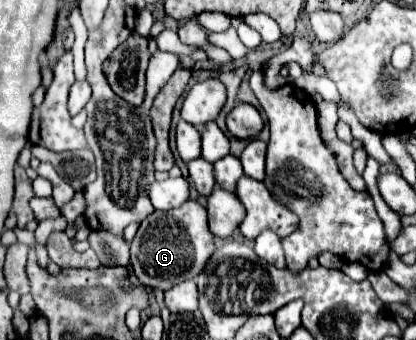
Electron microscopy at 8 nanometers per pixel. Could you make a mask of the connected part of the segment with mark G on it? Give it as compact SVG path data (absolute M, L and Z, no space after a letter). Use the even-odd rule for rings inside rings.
M187 200L183 206L167 212L155 210L141 222L131 242L131 266L143 286L169 290L185 278L195 278L207 264L213 250L215 244L207 226L207 210L193 200Z

